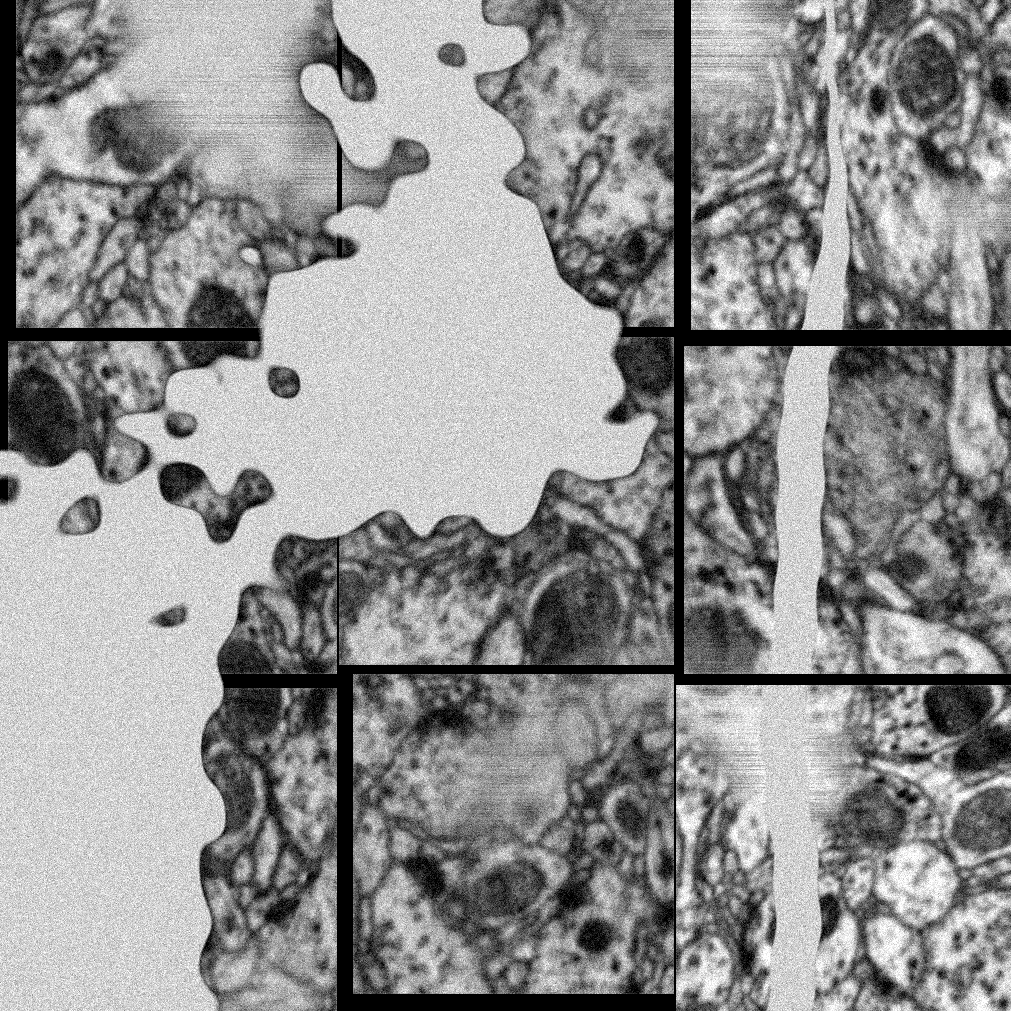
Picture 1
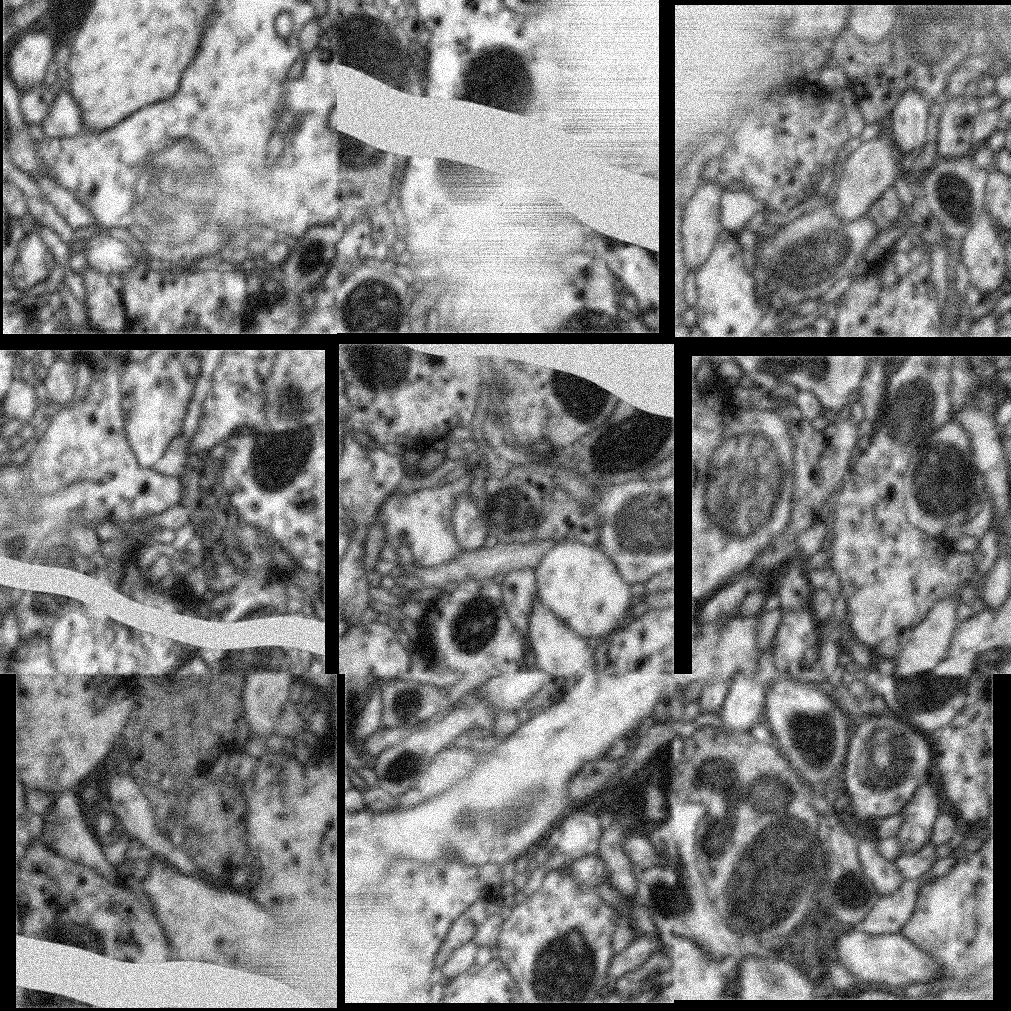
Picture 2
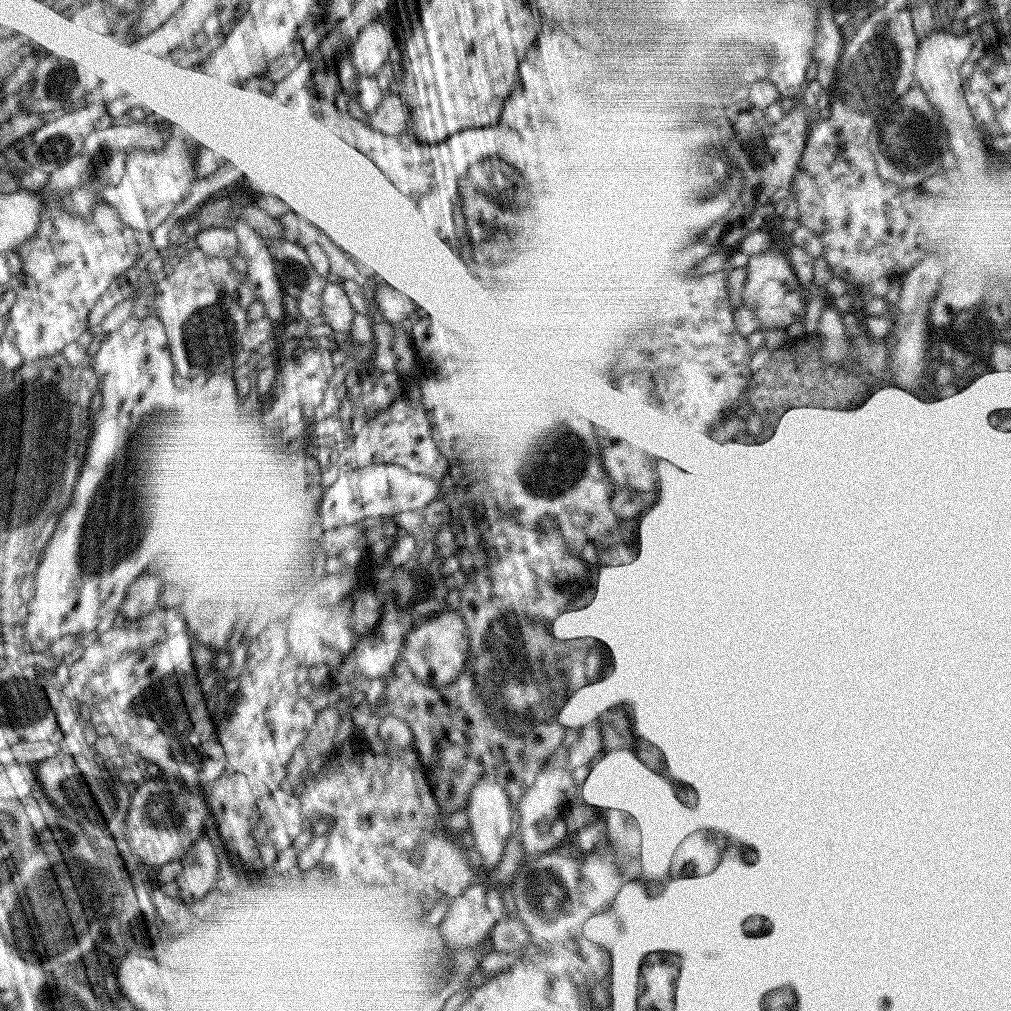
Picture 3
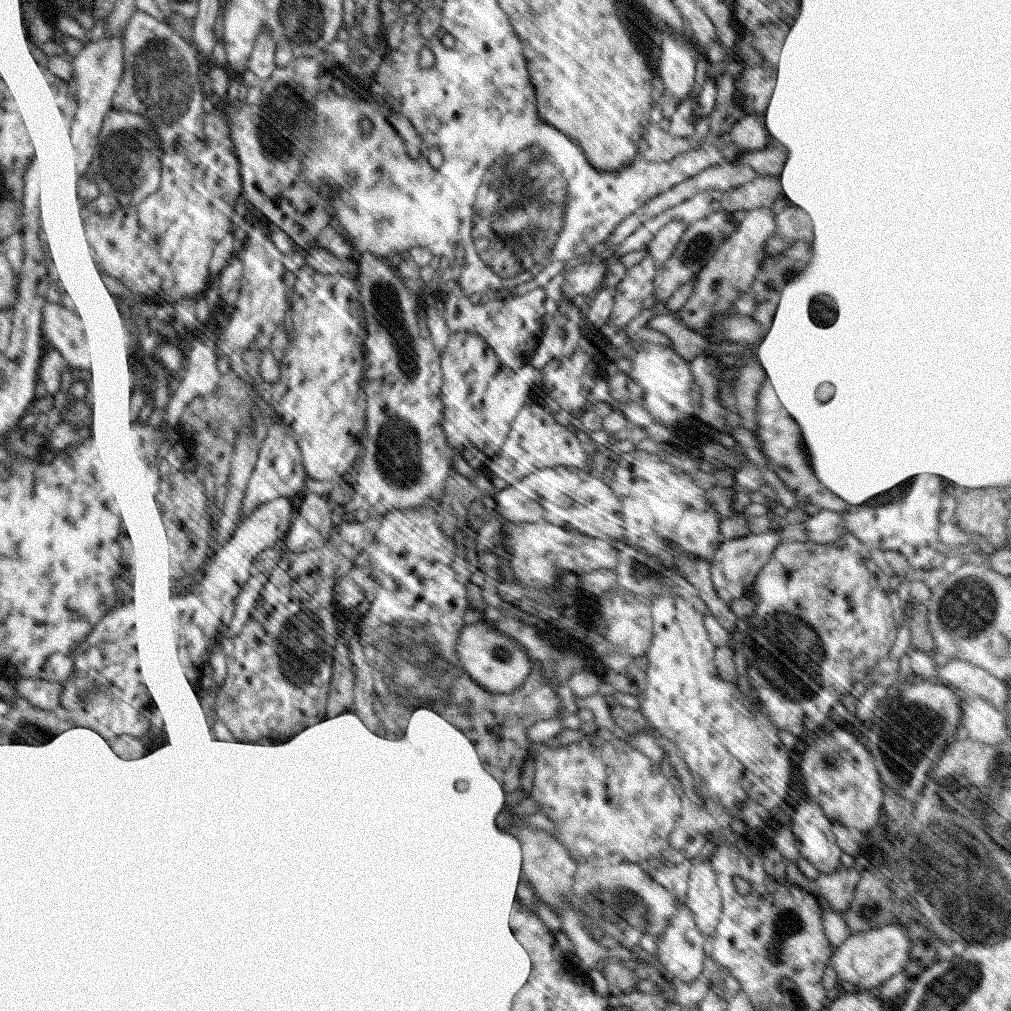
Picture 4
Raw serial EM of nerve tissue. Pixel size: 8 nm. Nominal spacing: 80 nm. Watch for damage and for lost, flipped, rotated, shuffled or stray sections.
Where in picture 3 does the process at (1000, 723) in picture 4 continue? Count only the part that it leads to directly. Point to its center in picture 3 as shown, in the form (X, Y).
(14, 784)

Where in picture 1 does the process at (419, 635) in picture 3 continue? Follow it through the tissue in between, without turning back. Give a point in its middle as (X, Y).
(503, 655)

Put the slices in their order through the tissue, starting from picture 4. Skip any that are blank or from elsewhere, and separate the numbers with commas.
4, 3, 2, 1

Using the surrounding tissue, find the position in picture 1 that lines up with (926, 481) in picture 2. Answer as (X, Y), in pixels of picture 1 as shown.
(906, 82)

